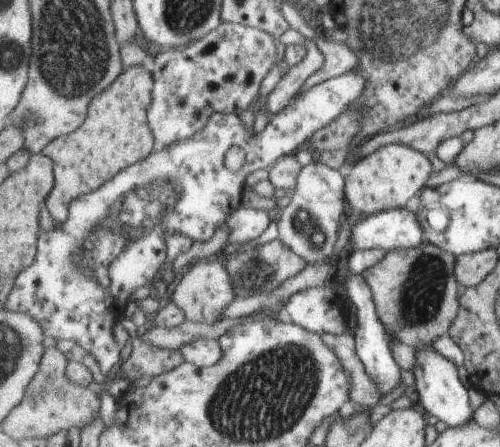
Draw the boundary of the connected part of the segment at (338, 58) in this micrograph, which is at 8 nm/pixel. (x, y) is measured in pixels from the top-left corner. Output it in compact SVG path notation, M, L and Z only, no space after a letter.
M314 37L313 40L316 40L320 53L324 55L324 65L312 77L308 77L308 81L296 93L297 95L309 90L316 84L321 84L330 78L345 74L359 64L359 59L355 56L352 49L349 49L345 44L328 41L319 37Z

